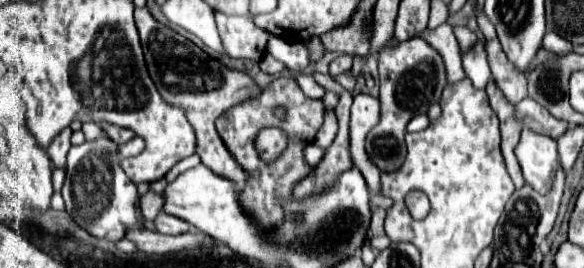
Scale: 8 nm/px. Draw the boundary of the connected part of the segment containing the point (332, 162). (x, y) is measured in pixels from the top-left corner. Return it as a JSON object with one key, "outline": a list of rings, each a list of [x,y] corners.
{"outline":[[[313,71],[313,77],[327,89],[339,93],[339,105],[335,107],[335,115],[339,119],[339,133],[333,141],[333,145],[327,149],[323,161],[313,169],[313,175],[307,175],[297,187],[295,187],[295,199],[307,199],[311,195],[319,195],[319,191],[327,191],[335,179],[353,167],[351,153],[349,153],[349,109],[353,103],[353,95],[345,91],[341,85],[337,85],[329,75],[321,75]]]}

